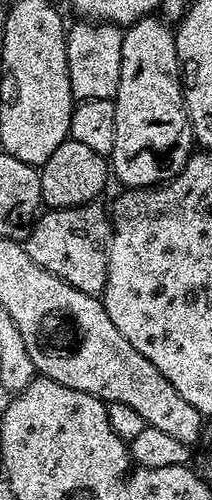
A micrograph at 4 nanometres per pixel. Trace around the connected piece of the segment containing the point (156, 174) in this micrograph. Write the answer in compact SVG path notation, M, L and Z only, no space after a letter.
M147 17L130 24L122 33L120 85L113 97L116 145L112 145L108 163L113 178L115 175L126 189L166 183L185 169L196 147L186 114L174 31L165 25L161 18Z

